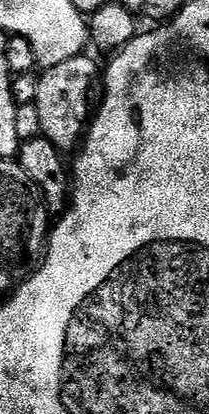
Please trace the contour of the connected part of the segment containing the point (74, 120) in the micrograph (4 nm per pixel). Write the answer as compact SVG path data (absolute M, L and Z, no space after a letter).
M82 55L67 59L58 65L48 66L44 71L46 73L37 81L37 98L35 98L41 136L47 138L59 150L76 150L99 101L99 90L103 85L99 65L97 69L96 63L89 55Z

